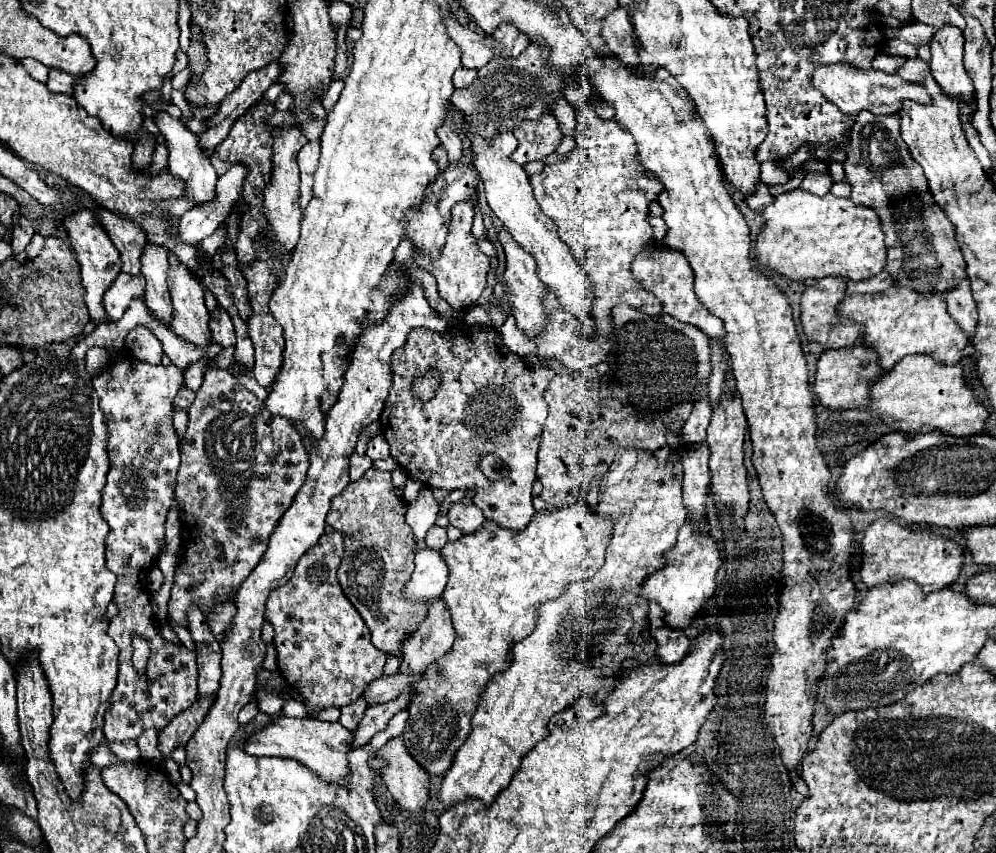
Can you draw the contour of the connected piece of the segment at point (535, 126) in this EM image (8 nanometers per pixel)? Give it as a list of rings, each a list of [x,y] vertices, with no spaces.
[[[545,114],[537,122],[521,122],[515,126],[515,138],[519,140],[517,150],[511,154],[511,160],[517,162],[519,166],[525,166],[531,160],[543,160],[549,154],[553,154],[563,138],[559,132],[557,120],[553,114]]]

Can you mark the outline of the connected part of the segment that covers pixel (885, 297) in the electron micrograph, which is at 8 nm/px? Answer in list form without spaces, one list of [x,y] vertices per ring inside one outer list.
[[[891,286],[877,294],[851,294],[839,304],[839,318],[865,326],[863,342],[875,348],[883,370],[891,370],[909,354],[933,354],[943,364],[955,364],[975,354],[971,338],[949,316],[947,302],[941,294],[919,294],[913,288],[901,286]]]

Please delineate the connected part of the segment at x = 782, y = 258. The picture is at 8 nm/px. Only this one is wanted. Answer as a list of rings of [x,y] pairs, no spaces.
[[[795,188],[775,196],[775,202],[763,210],[763,218],[765,228],[757,236],[755,262],[791,280],[803,282],[843,276],[859,282],[885,268],[885,234],[877,212],[869,206],[855,204],[849,198],[837,198],[833,194],[819,198]]]

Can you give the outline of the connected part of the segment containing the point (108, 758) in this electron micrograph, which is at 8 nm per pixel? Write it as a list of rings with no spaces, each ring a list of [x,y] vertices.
[[[101,742],[93,750],[89,750],[89,762],[95,764],[95,766],[99,766],[99,768],[105,768],[105,766],[117,764],[119,760],[115,760],[115,756],[109,752],[109,746],[105,742]]]

